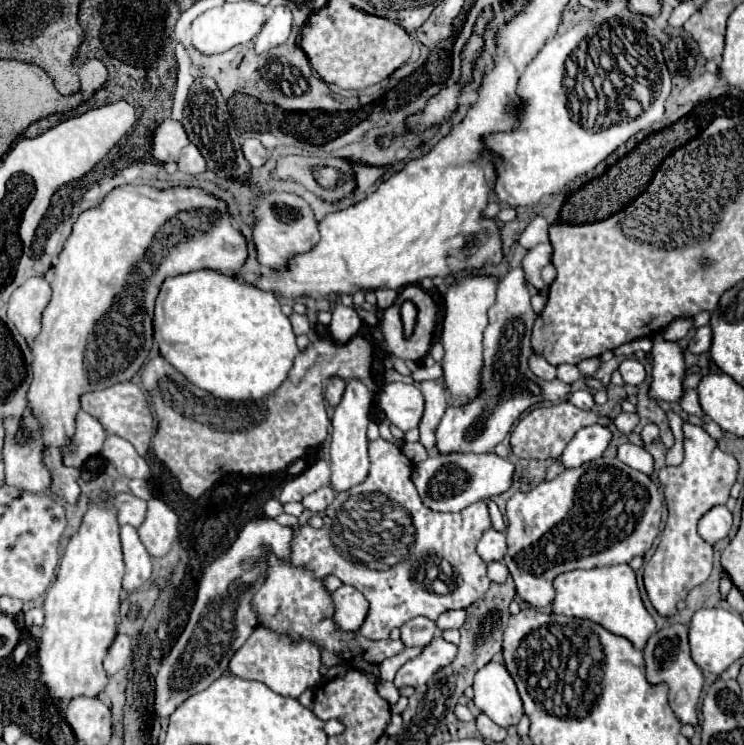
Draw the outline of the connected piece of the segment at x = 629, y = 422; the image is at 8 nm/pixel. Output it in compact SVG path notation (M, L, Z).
M619 413L613 423L615 423L615 427L617 427L621 433L629 435L629 433L633 433L635 425L639 423L639 417L637 417L635 413Z

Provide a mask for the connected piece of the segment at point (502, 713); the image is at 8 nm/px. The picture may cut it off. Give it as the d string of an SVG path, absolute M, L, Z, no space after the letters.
M487 663L477 671L473 681L473 703L485 713L495 725L511 727L517 725L523 717L523 705L517 693L517 687L507 675L503 663Z

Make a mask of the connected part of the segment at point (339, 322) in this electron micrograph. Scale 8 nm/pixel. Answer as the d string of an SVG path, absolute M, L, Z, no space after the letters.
M341 303L333 309L333 319L329 323L329 335L337 345L347 343L353 339L361 329L361 319L353 307L345 307Z

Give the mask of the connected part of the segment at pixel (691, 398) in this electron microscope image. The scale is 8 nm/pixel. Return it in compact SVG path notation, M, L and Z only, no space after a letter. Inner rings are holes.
M695 389L683 393L681 407L683 407L685 413L693 413L693 415L697 415L697 417L701 417L701 419L705 417L705 413L703 413L703 409L701 409L701 405L699 405L699 397L697 397L697 391L695 391Z

